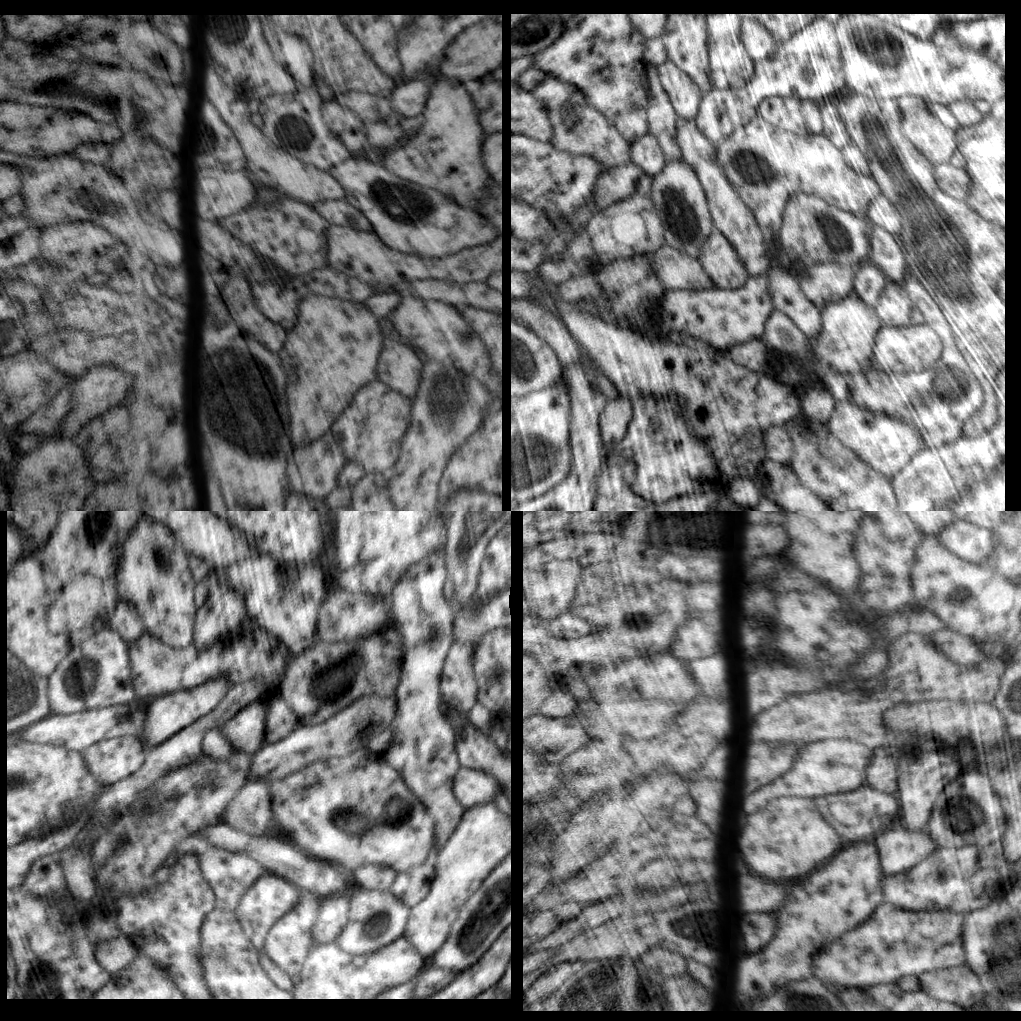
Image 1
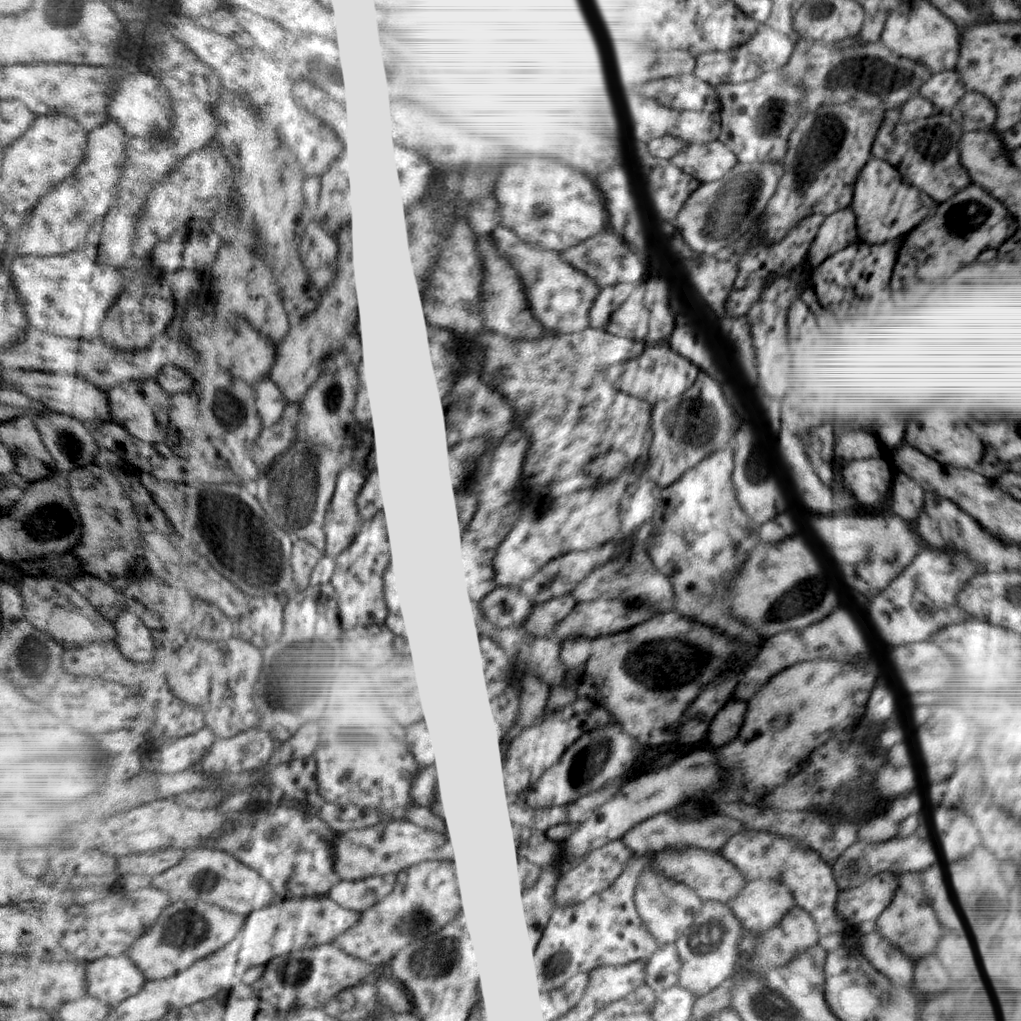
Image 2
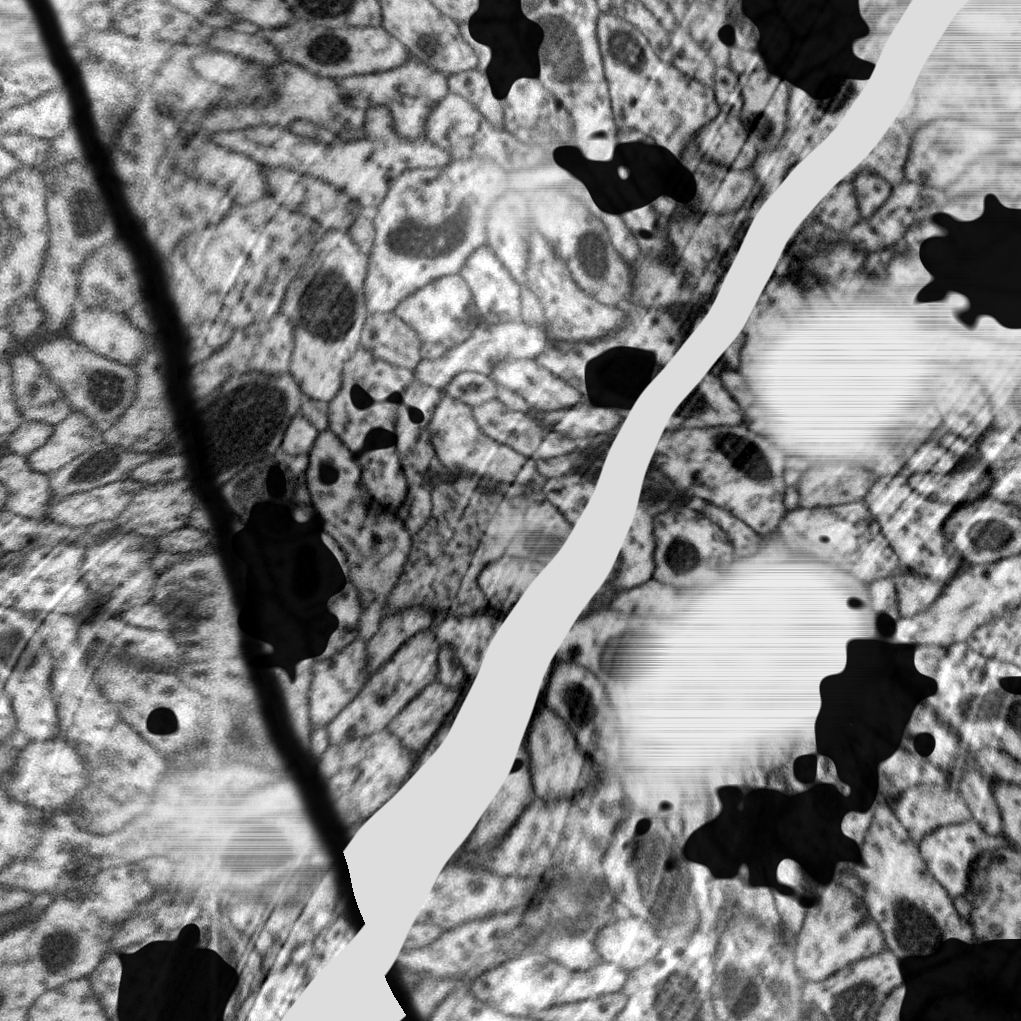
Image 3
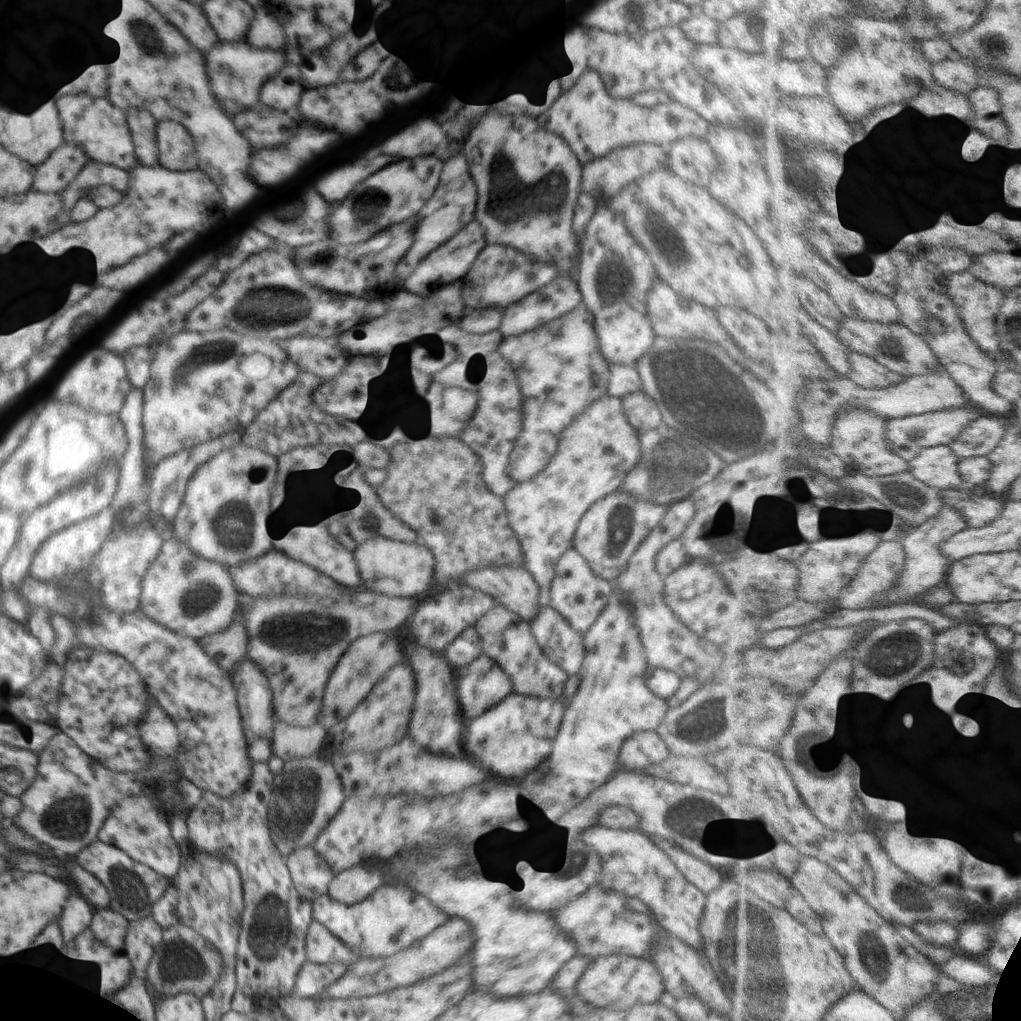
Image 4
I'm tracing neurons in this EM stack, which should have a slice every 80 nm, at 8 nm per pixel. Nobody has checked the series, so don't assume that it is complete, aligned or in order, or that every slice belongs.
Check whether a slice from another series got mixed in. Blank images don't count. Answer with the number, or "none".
none

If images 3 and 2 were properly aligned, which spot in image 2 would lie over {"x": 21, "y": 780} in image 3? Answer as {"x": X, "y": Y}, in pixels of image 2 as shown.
{"x": 102, "y": 77}

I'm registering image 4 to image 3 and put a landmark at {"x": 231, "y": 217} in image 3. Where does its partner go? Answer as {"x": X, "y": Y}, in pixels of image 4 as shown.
{"x": 711, "y": 204}

